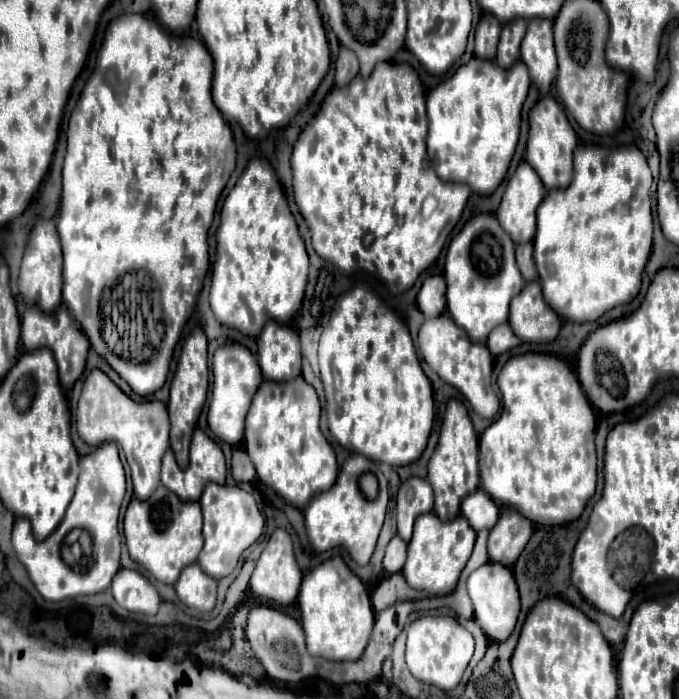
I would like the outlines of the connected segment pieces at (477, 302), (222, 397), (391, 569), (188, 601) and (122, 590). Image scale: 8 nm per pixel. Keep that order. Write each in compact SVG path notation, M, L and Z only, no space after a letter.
M480 213L472 217L462 231L452 237L446 251L444 279L448 287L448 313L454 317L454 323L466 329L472 341L484 343L490 335L490 329L508 321L508 305L516 297L518 287L522 291L522 275L518 285L518 267L514 261L514 241L498 225L498 219L492 213Z
M228 343L216 349L212 359L212 373L214 373L214 387L212 387L212 401L208 409L208 425L212 433L230 443L238 445L244 437L244 419L250 409L250 401L262 383L262 371L258 369L258 361L254 355L238 343Z
M396 535L396 537L392 537L392 541L386 547L384 569L388 573L400 573L404 563L406 563L406 543Z
M192 563L182 569L176 581L178 599L192 609L212 611L216 605L216 581L206 575L198 563Z
M124 567L114 575L112 595L120 607L144 615L156 615L162 603L158 591L142 573Z

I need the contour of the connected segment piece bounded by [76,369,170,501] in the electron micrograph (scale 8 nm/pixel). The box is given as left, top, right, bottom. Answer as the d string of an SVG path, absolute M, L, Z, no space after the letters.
M94 369L82 389L78 411L76 411L76 429L84 443L100 445L100 443L116 443L130 465L134 497L146 501L154 489L160 485L160 461L168 449L168 431L170 421L166 413L166 405L160 401L136 403L128 395L120 391L102 371Z

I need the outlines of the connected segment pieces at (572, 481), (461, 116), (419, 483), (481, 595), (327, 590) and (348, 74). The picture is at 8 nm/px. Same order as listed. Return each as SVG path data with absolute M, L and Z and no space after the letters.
M524 353L506 361L498 375L502 413L480 435L480 483L498 505L518 509L536 525L564 525L576 521L596 491L594 411L570 367L552 355Z
M470 59L466 65L458 67L458 71L436 89L428 92L428 157L434 163L434 169L442 181L450 183L466 183L478 195L492 195L514 157L518 137L520 137L520 121L522 121L522 105L526 101L530 89L530 77L526 65L520 61L510 69L502 69L494 65L494 61Z
M420 477L406 479L396 495L396 519L398 535L408 543L412 537L412 525L418 515L430 513L434 507L434 495L430 483Z
M488 561L468 577L468 593L474 603L474 619L482 627L486 637L492 641L506 641L514 631L520 613L520 597L512 571L504 565Z
M332 557L306 573L298 605L308 653L312 657L324 657L328 661L356 661L362 655L374 627L375 612L366 587L346 567L342 557Z
M342 47L336 59L336 87L350 85L350 81L358 75L358 59L354 51Z

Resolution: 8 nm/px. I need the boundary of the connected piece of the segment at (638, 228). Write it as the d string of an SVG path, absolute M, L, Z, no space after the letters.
M580 145L574 153L574 179L566 189L552 189L538 207L538 231L534 237L534 261L546 303L566 321L596 321L606 311L630 303L642 283L653 243L650 211L652 173L646 157L636 145L606 149Z

